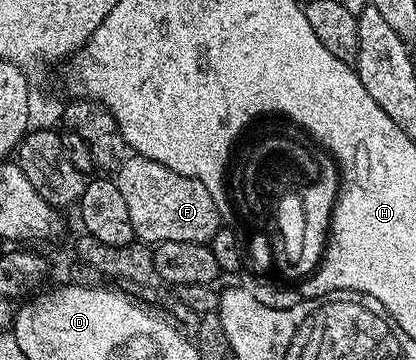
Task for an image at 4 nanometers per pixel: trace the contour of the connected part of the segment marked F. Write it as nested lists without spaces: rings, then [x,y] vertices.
[[[129,155],[115,170],[114,180],[118,191],[122,191],[122,199],[126,199],[126,208],[130,210],[130,223],[141,242],[185,241],[202,245],[211,242],[214,234],[222,228],[217,198],[213,190],[207,185],[198,183],[198,179],[178,175],[178,171],[170,171],[170,167],[162,167],[162,163],[154,163],[145,157]]]

